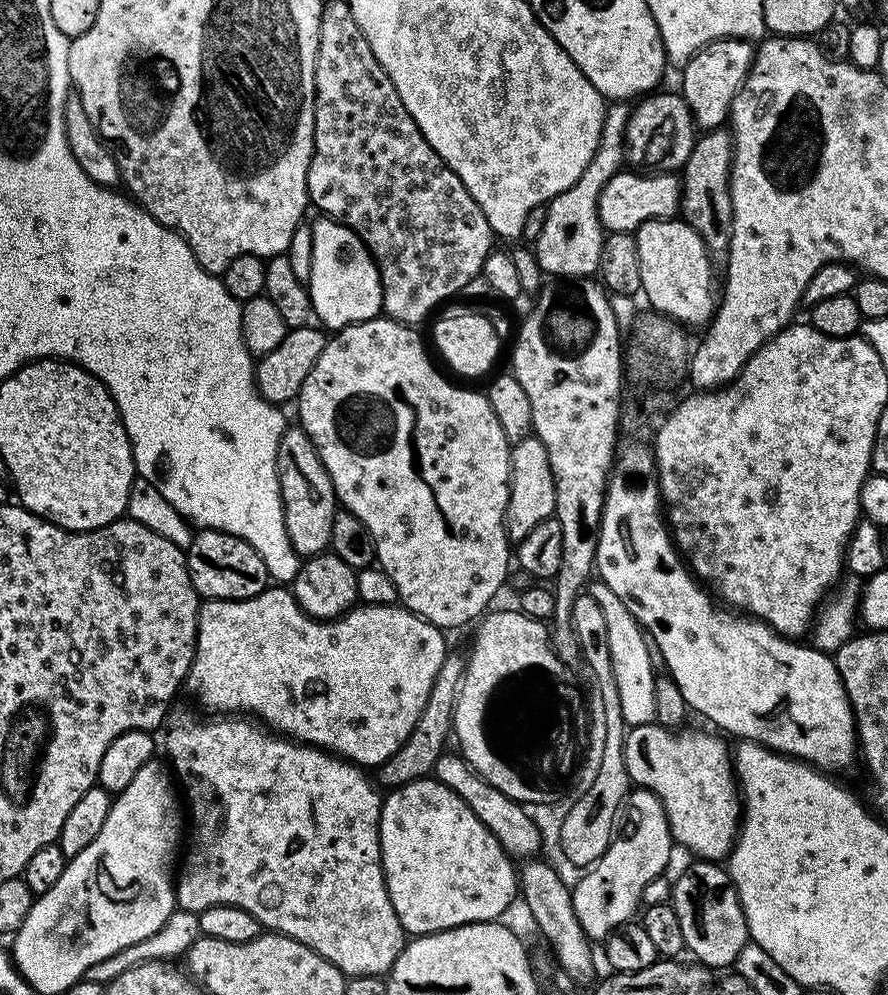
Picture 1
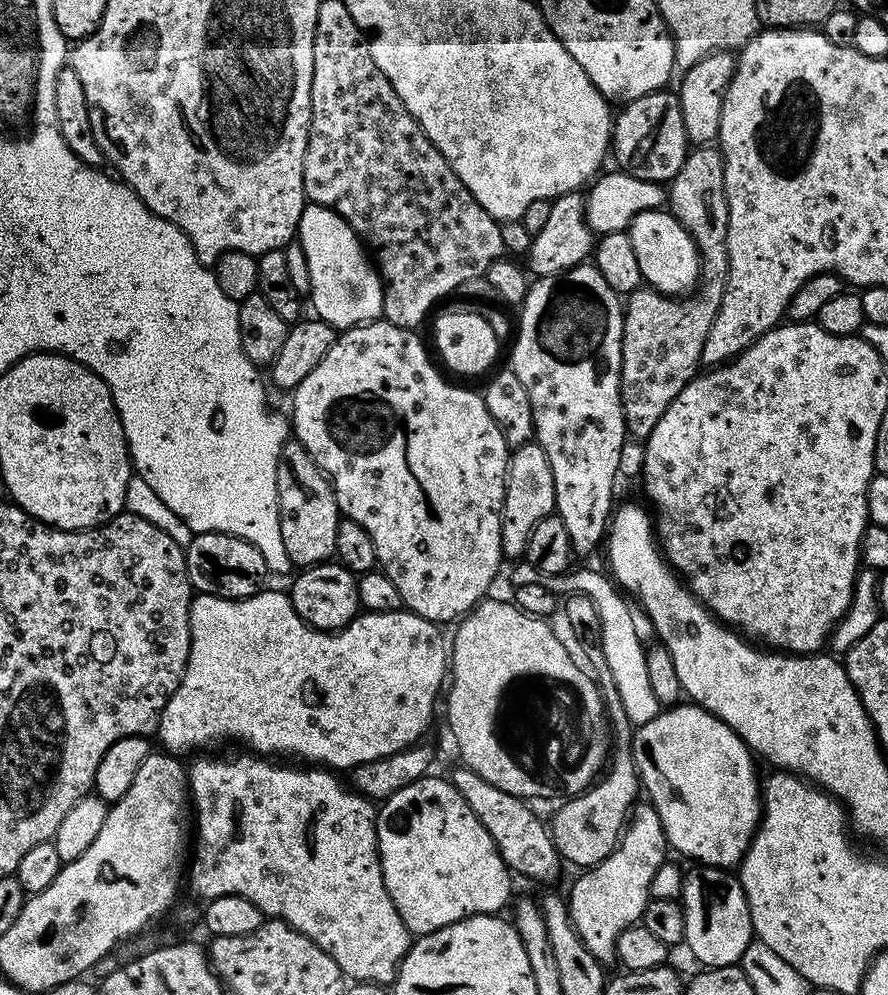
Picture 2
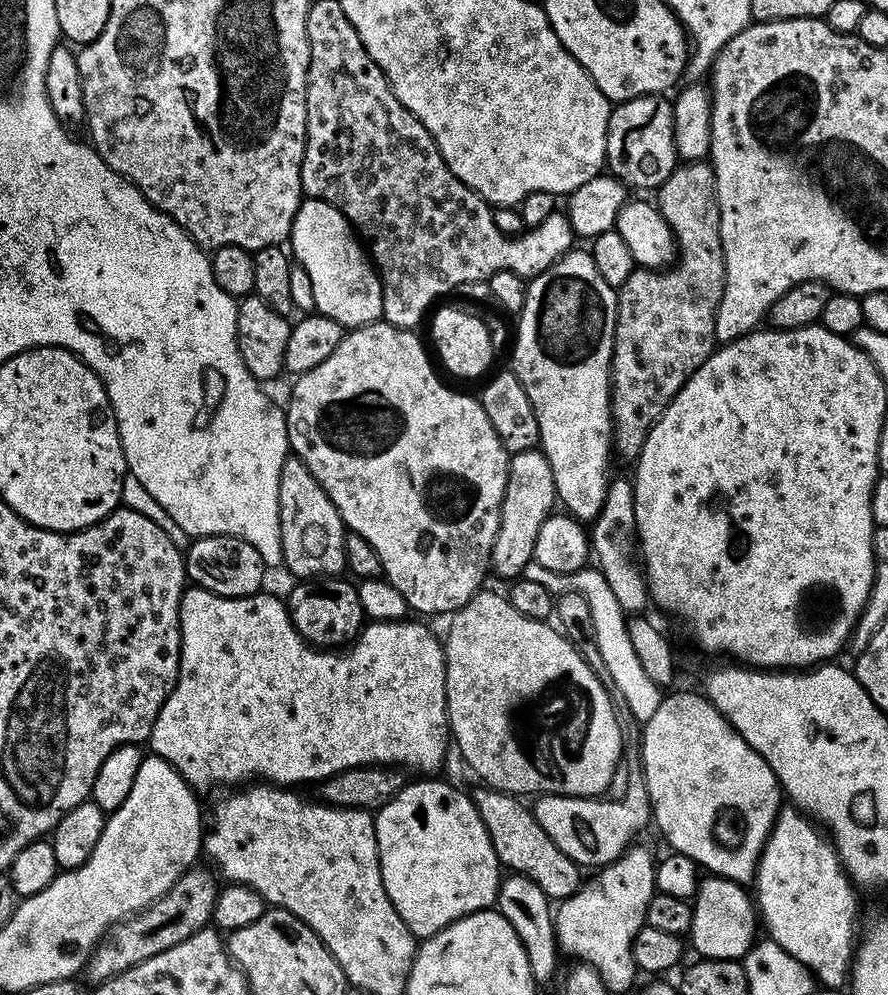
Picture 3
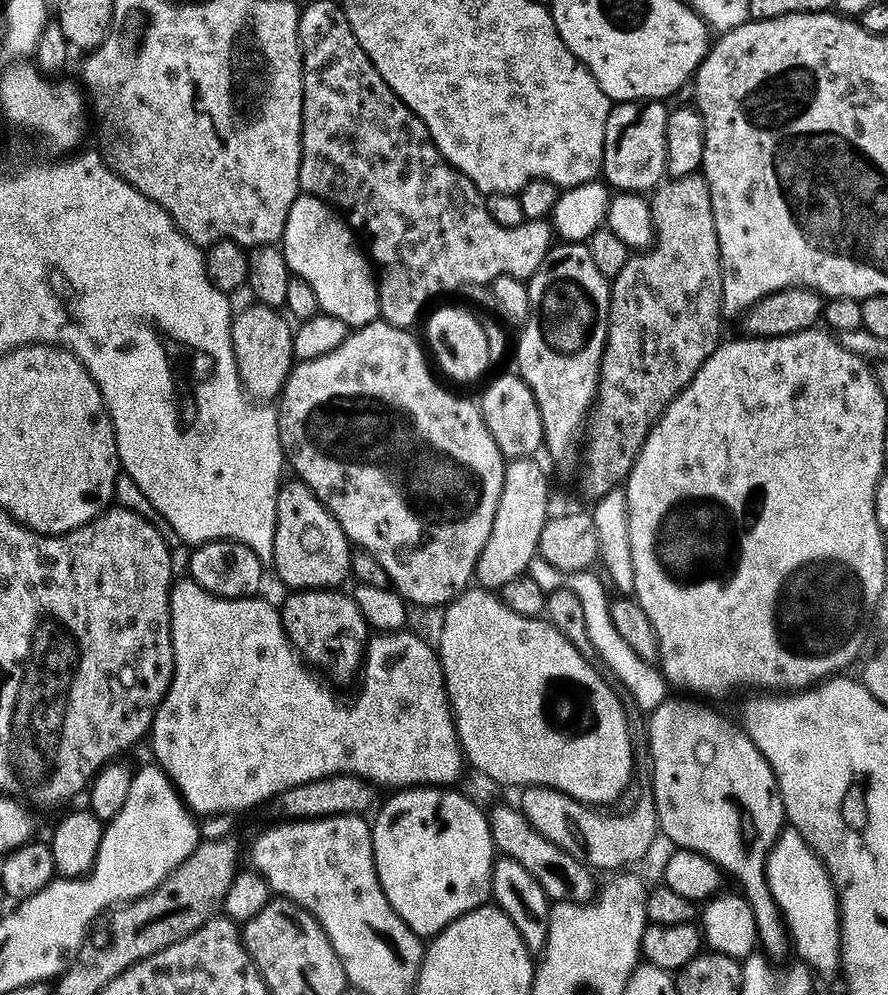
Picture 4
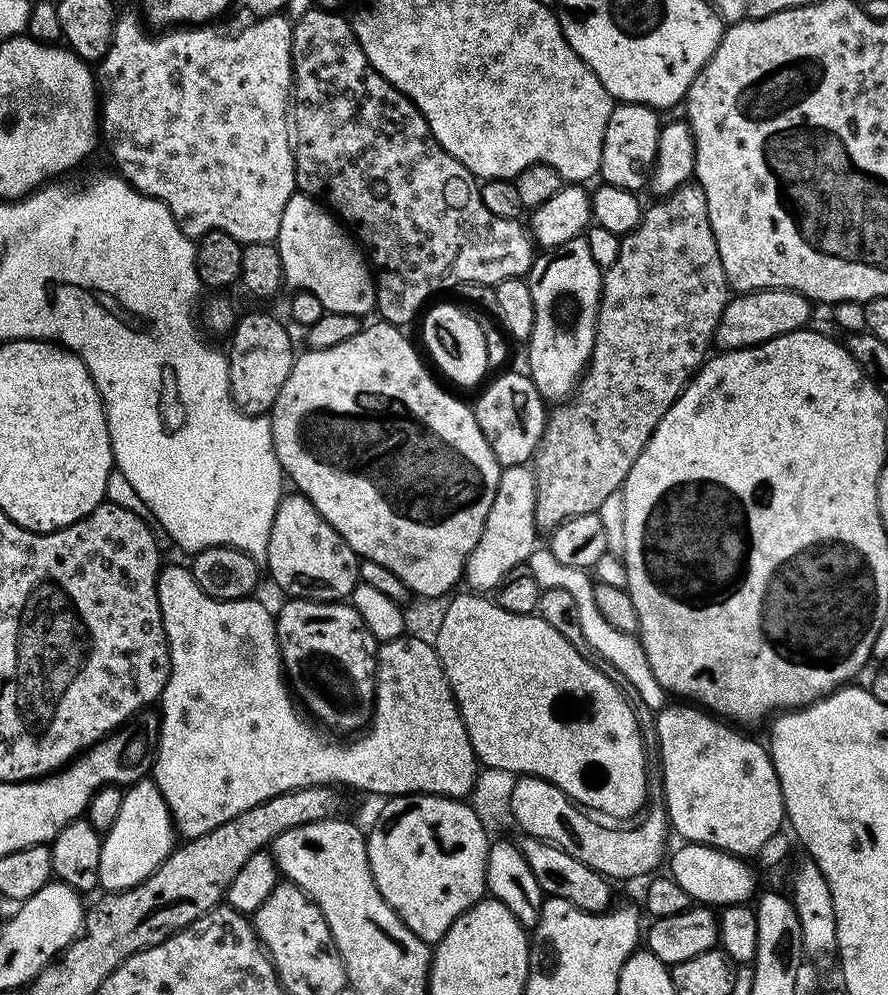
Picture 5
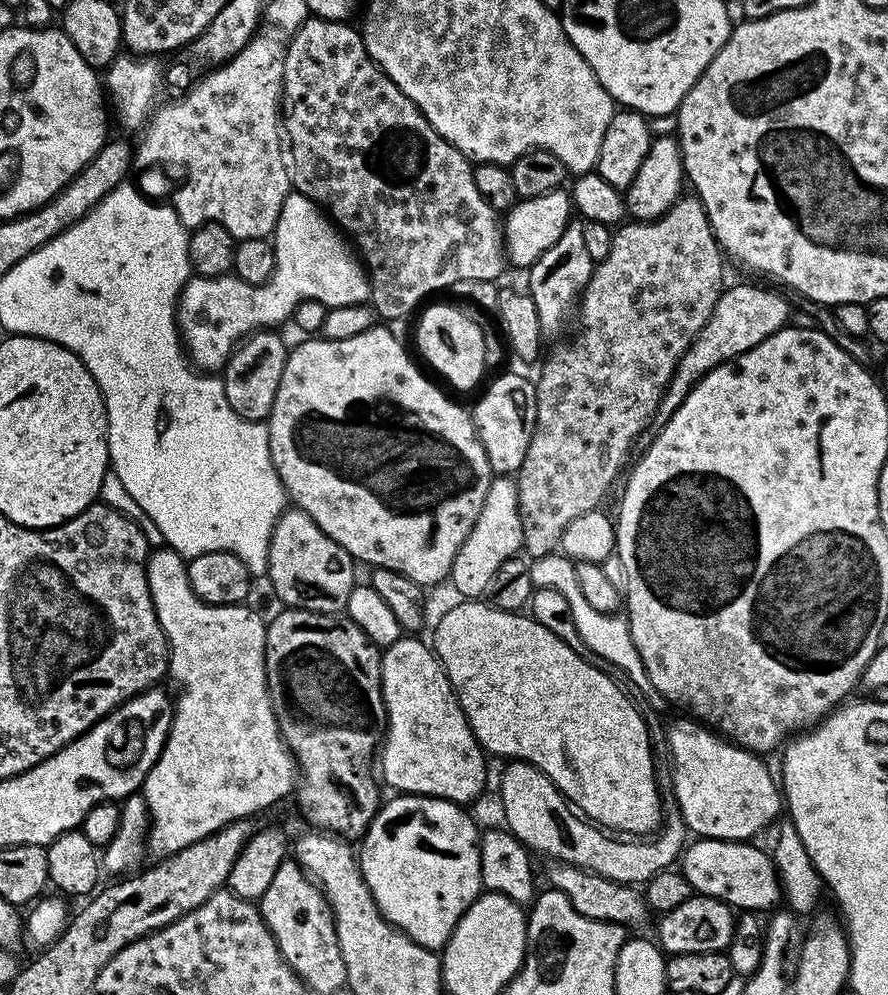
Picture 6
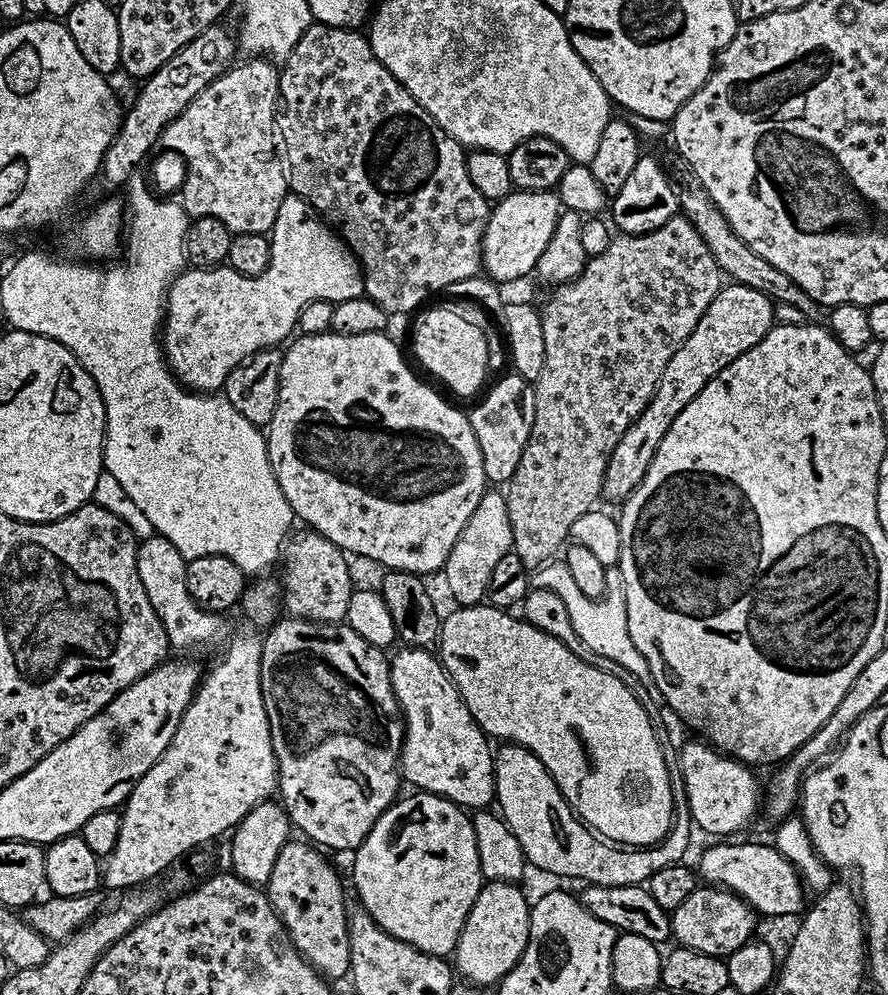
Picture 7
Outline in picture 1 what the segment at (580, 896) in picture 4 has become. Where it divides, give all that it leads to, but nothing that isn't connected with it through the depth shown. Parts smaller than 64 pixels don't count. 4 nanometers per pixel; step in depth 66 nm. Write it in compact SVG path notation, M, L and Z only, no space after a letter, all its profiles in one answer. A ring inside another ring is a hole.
M452 750L445 751L444 755L438 758L434 776L441 784L454 790L454 794L458 794L458 798L462 798L462 802L466 802L470 810L474 810L474 814L478 814L478 822L482 822L482 826L486 826L486 830L490 830L490 834L498 838L509 856L532 858L541 851L538 826L530 818L527 807L502 794L502 790L490 786L490 782L484 781L460 754L455 751L452 753Z

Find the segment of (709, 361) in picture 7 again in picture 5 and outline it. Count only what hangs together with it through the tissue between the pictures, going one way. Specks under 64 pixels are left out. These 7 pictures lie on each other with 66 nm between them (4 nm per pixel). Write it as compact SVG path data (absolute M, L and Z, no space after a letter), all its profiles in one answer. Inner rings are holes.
M758 288L754 292L741 292L733 295L722 310L714 344L720 350L749 348L775 336L801 331L812 315L813 301L789 288Z

